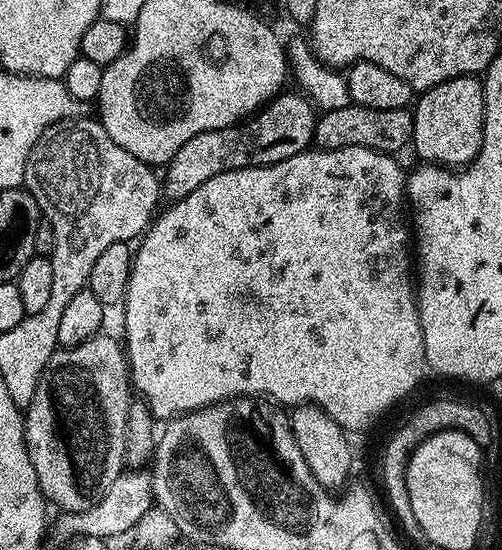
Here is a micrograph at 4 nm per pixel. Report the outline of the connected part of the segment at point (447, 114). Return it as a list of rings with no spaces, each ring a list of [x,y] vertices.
[[[461,75],[421,92],[413,104],[412,151],[426,165],[462,169],[480,153],[484,117],[486,116],[486,89],[476,75]]]

